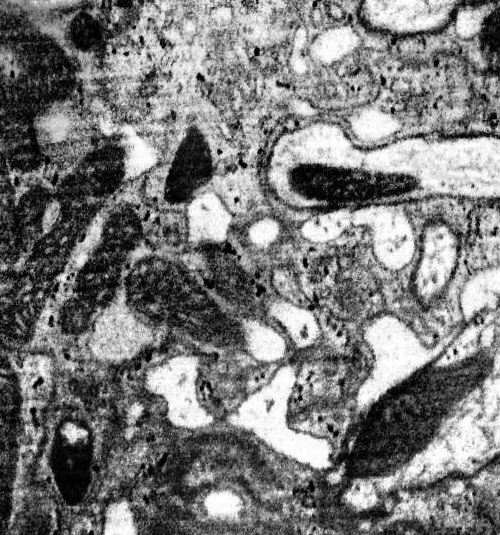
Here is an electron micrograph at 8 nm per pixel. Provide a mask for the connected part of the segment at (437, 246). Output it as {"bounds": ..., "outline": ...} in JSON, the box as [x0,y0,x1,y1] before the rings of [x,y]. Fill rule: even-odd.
{"bounds":[413,222,459,304],"outline":[[[431,222],[423,230],[423,252],[413,278],[413,290],[423,304],[435,300],[451,280],[457,264],[459,236],[445,224]]]}

